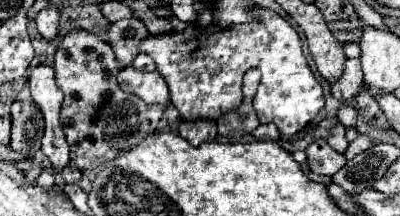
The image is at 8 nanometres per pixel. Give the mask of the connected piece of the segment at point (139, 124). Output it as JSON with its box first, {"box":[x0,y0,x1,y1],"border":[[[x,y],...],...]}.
{"box":[54,30,166,172],"border":[[[86,30],[68,32],[68,36],[64,36],[60,40],[60,48],[56,52],[56,62],[54,62],[56,84],[66,94],[64,104],[62,104],[60,122],[62,122],[66,140],[70,142],[70,166],[80,172],[98,168],[106,162],[112,162],[120,150],[128,150],[128,148],[136,146],[138,142],[142,142],[142,138],[146,138],[148,134],[152,134],[156,130],[156,126],[166,110],[164,104],[150,106],[150,104],[142,102],[138,96],[122,92],[122,88],[116,82],[118,66],[110,60],[114,60],[112,48],[102,38],[98,38]]]}

